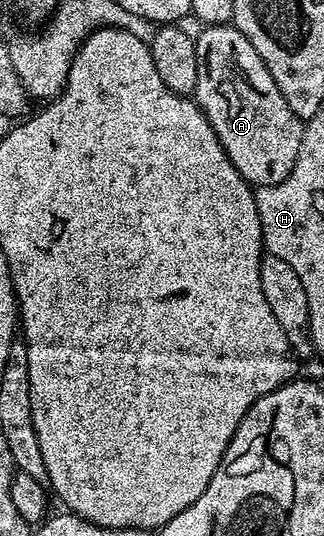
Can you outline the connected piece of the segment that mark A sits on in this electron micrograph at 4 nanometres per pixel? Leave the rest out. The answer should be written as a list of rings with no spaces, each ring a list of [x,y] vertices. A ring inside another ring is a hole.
[[[208,25],[196,39],[198,85],[194,102],[210,121],[226,157],[253,188],[282,181],[298,161],[304,123],[286,105],[270,69],[254,53],[254,45],[234,25]]]

